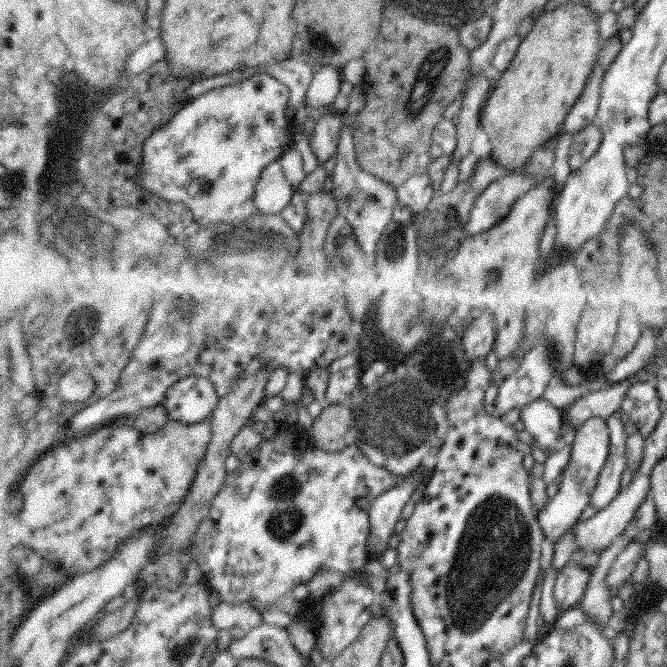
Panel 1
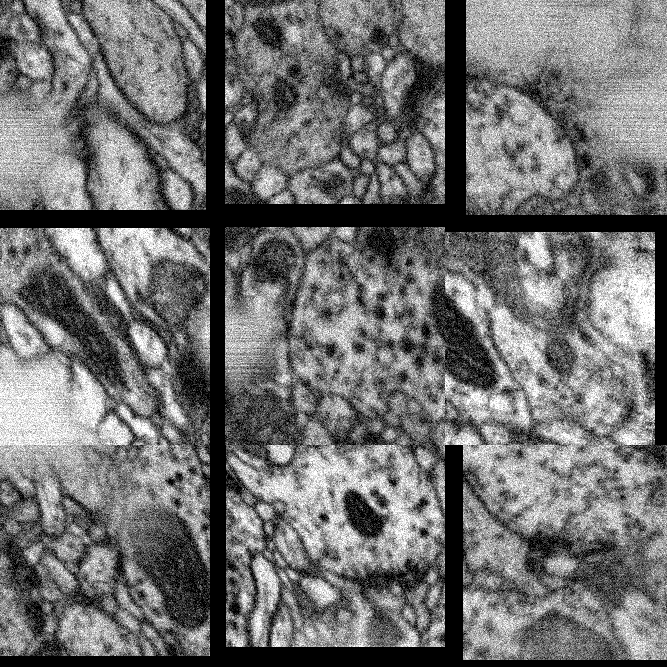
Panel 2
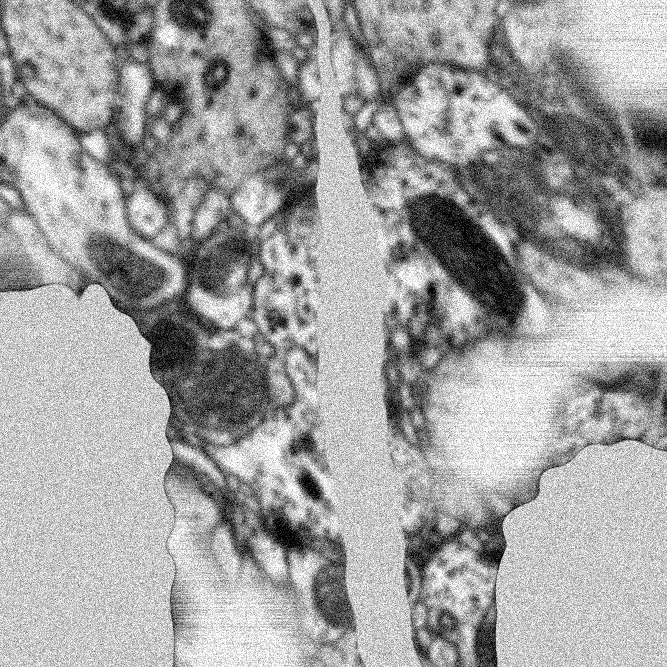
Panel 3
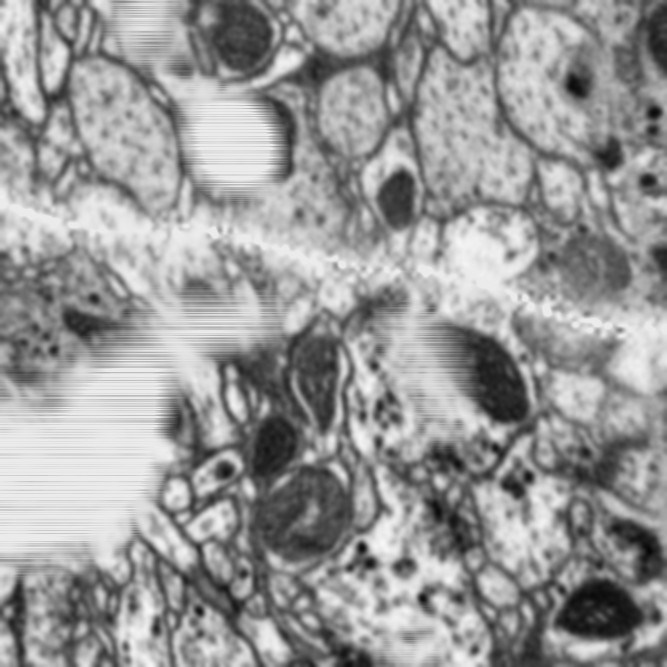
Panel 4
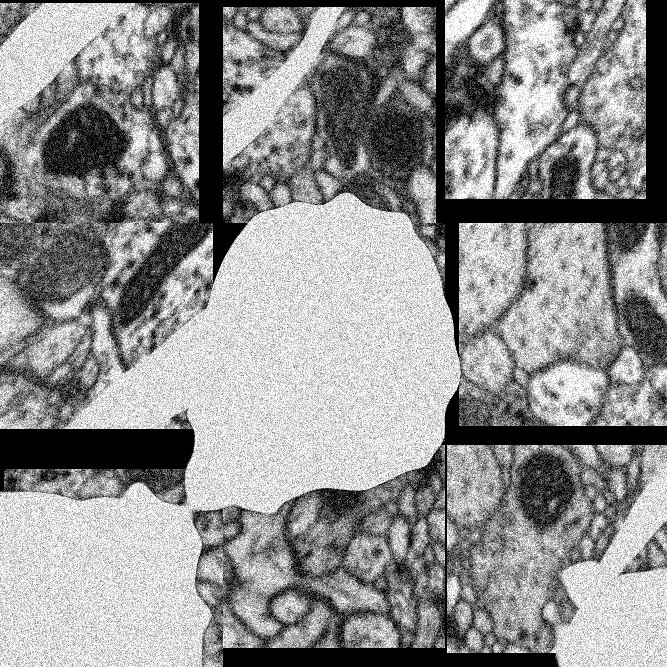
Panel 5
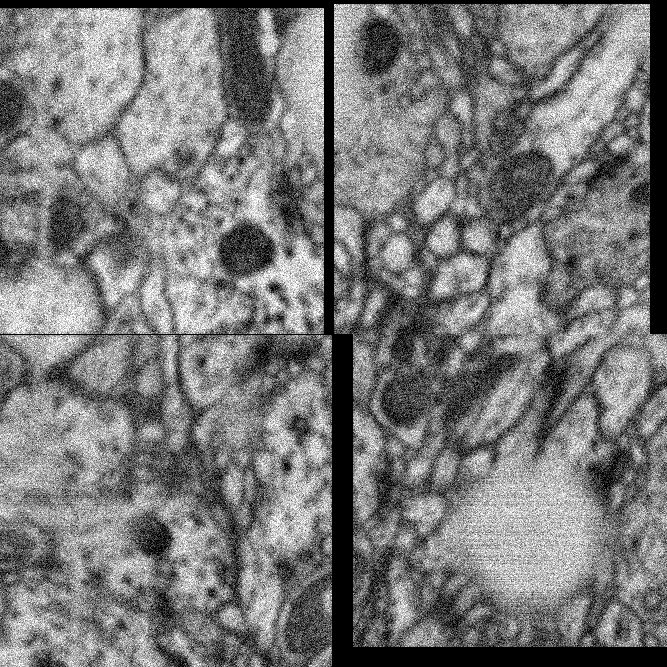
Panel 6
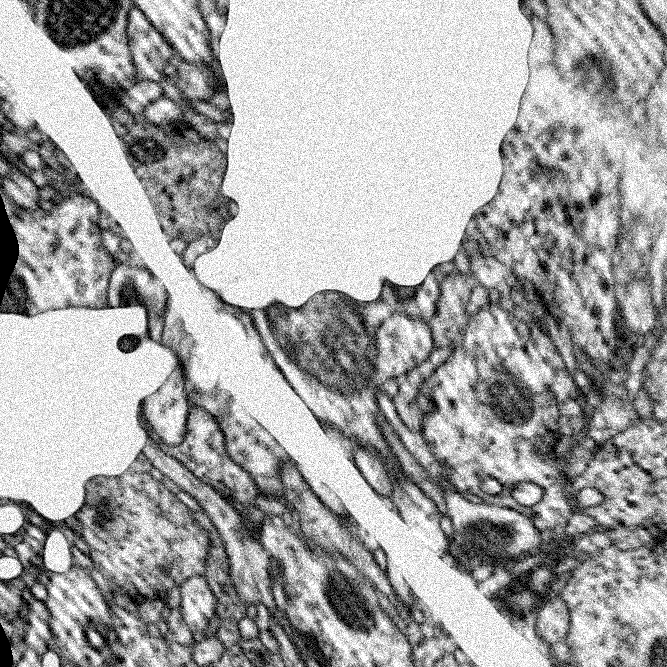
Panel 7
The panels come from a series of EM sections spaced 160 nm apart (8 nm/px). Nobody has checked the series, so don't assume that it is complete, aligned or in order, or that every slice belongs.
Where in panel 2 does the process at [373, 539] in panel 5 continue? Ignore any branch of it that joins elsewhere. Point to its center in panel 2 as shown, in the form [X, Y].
[26, 340]

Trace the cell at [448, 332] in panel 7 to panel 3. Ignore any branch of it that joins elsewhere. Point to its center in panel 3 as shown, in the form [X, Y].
[282, 391]

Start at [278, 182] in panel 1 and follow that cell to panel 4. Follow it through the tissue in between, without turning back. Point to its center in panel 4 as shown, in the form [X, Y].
[426, 238]

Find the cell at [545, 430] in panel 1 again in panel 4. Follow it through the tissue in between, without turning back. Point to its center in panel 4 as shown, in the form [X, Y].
[176, 498]

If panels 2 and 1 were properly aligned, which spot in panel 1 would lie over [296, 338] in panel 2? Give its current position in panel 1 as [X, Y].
[339, 325]

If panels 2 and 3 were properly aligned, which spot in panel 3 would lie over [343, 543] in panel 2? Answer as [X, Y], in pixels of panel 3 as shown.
[294, 518]

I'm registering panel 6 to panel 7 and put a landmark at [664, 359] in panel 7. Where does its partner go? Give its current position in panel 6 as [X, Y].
[117, 426]

